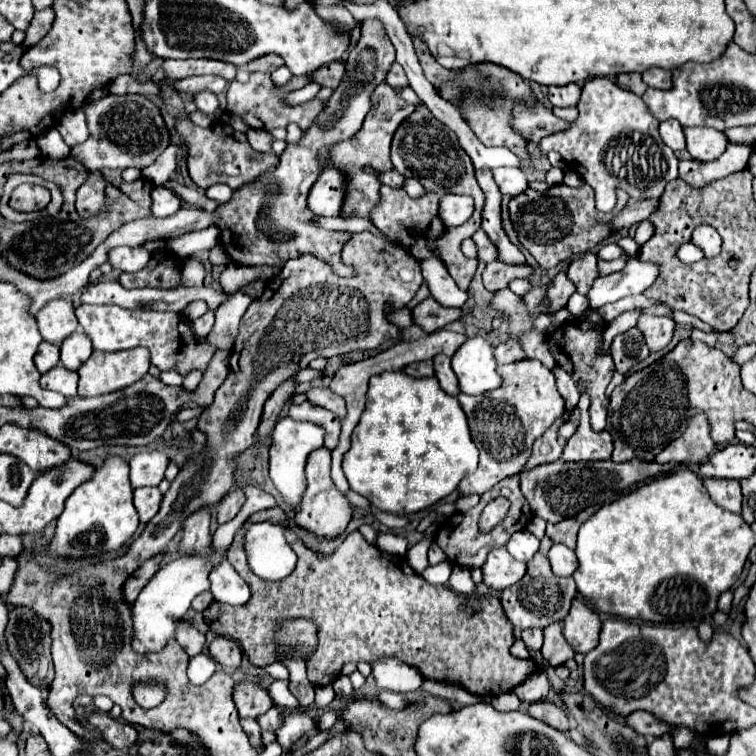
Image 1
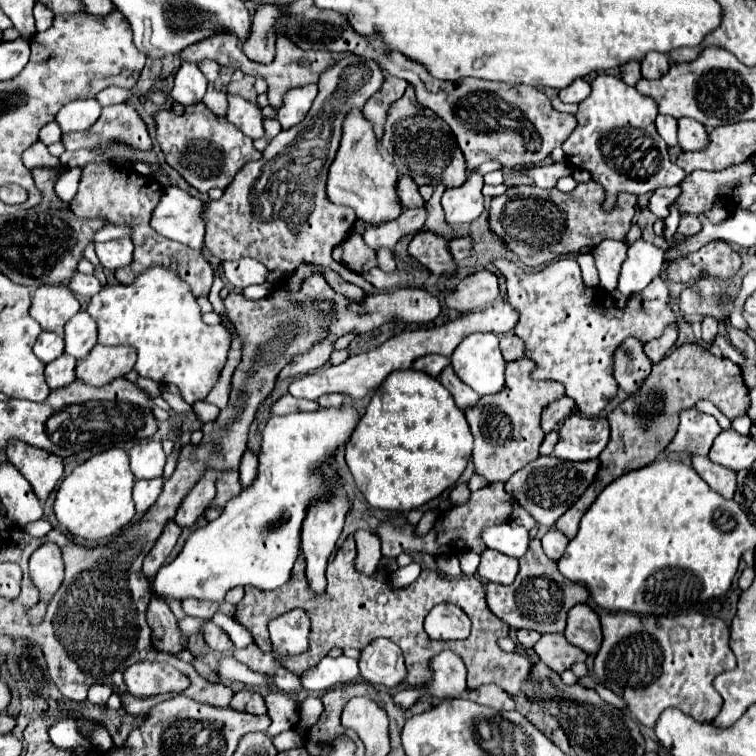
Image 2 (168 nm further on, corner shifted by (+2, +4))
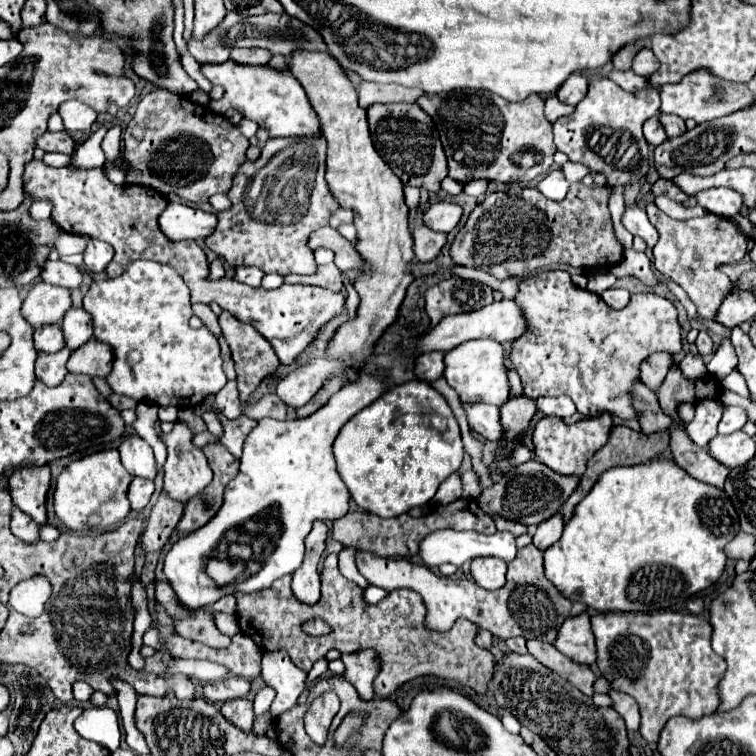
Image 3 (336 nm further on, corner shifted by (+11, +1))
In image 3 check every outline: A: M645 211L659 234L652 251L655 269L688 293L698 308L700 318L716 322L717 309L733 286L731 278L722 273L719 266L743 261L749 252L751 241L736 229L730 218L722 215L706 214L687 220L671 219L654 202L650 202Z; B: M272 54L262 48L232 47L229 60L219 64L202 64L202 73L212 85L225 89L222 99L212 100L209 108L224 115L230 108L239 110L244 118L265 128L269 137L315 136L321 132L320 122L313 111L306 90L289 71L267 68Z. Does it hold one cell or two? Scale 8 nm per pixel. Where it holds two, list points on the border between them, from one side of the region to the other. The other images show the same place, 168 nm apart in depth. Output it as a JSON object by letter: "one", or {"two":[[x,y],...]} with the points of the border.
{"A":"one","B":{"two":[[229,60],[234,60],[241,64],[266,66]]}}

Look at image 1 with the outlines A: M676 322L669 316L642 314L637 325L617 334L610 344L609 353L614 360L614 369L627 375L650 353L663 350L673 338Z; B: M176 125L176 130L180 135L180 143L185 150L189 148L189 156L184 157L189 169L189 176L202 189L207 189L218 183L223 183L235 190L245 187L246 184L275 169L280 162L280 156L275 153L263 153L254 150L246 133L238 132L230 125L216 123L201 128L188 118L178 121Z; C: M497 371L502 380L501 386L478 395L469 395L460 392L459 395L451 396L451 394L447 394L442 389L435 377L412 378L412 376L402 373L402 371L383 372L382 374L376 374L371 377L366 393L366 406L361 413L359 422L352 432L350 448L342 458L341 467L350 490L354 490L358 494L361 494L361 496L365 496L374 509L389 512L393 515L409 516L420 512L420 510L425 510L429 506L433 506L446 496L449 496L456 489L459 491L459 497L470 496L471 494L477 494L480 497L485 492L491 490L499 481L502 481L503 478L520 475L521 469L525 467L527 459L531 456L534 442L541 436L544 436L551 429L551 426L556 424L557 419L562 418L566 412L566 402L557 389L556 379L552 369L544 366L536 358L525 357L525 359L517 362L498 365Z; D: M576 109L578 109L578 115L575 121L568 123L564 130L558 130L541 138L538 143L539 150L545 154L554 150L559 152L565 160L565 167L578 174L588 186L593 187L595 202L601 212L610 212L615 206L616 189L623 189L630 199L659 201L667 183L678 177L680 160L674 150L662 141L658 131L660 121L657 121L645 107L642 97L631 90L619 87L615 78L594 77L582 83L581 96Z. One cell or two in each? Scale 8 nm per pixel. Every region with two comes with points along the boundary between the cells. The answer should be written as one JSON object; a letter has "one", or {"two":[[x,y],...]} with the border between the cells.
{"A":{"two":[[637,325],[636,327],[641,332],[650,352]]},"B":"one","C":{"two":[[456,396],[466,417],[470,438],[477,448],[475,470],[458,484],[458,488]]},"D":"one"}

